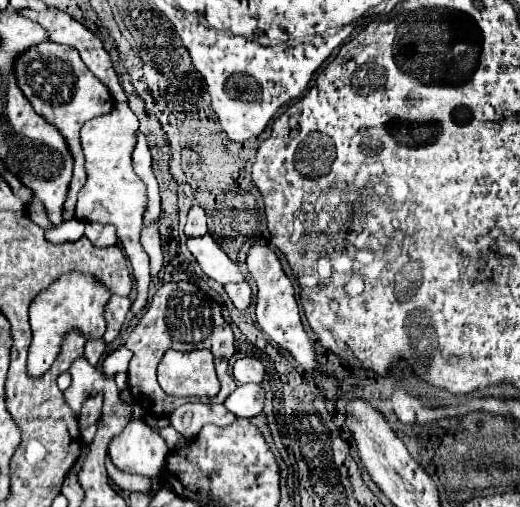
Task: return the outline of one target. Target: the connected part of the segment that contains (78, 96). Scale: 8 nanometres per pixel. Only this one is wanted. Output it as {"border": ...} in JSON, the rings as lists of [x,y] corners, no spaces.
{"border":[[[44,43],[44,45],[32,47],[28,53],[24,53],[16,61],[16,77],[18,77],[20,89],[24,91],[26,99],[32,103],[34,111],[60,129],[60,133],[66,137],[70,153],[74,157],[74,177],[70,183],[63,214],[64,220],[68,221],[74,217],[76,195],[86,183],[84,155],[82,155],[82,147],[80,147],[80,129],[88,119],[110,113],[114,109],[114,99],[112,99],[108,87],[96,75],[92,75],[92,73],[88,73],[88,69],[84,69],[84,63],[80,61],[80,57],[76,57],[76,49],[68,49],[66,45],[58,45],[58,43]]]}

